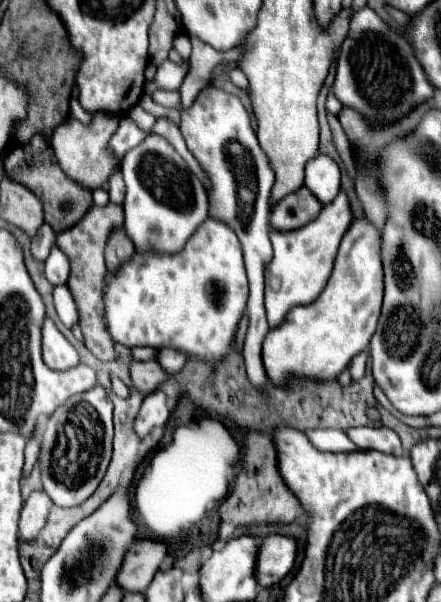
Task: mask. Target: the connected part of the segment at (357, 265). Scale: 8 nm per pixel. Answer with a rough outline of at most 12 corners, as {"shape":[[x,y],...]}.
{"shape":[[381,233],[343,235],[317,301],[267,333],[273,385],[335,379],[369,347],[383,301]]}

